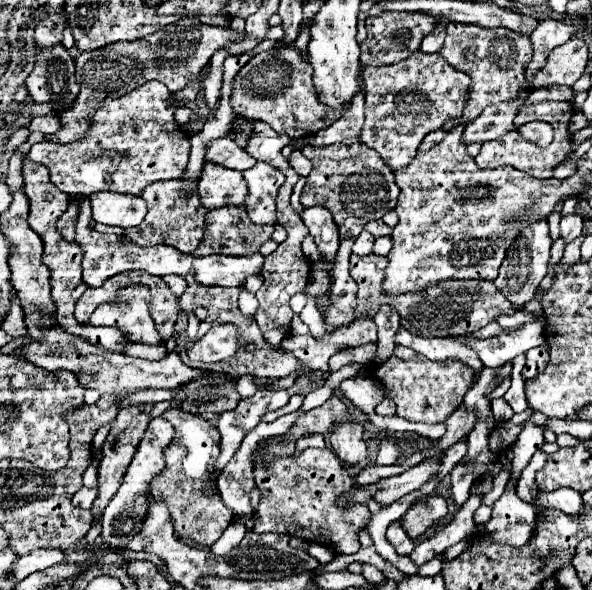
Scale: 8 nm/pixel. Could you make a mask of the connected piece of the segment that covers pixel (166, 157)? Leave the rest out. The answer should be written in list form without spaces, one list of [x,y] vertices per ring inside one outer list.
[[[156,80],[146,82],[144,86],[140,86],[138,90],[122,98],[110,96],[96,112],[90,132],[82,140],[76,140],[70,144],[40,142],[30,148],[28,158],[32,162],[44,164],[50,170],[52,184],[56,184],[62,192],[72,194],[72,196],[90,196],[100,190],[110,190],[118,194],[140,194],[152,182],[174,180],[176,176],[182,176],[188,164],[190,138],[184,132],[184,128],[174,122],[176,108],[172,108],[170,102],[172,102],[170,90]]]

